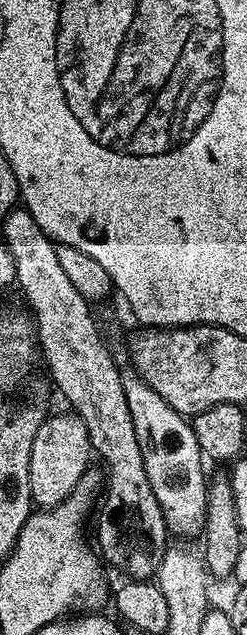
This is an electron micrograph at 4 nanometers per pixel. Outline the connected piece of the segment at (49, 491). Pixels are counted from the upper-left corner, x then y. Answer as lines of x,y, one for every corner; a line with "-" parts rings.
54,415
43,418
32,441
32,461
28,465
28,481
32,481
32,497
39,508
60,505
76,489
92,463
92,448
88,429
78,415

